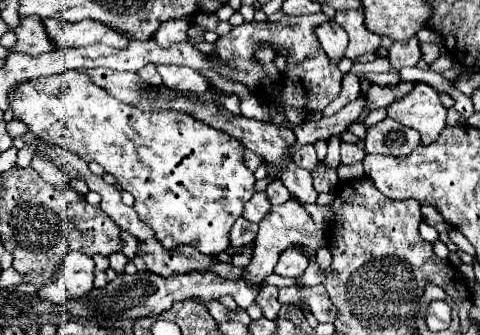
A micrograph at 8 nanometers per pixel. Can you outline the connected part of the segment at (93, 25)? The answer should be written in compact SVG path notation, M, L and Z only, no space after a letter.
M46 18L44 26L48 36L54 40L58 48L88 46L88 44L108 44L112 48L124 48L132 40L132 38L124 38L118 30L110 30L110 26L104 26L104 22L96 22L96 20L80 20L68 24L56 18Z

